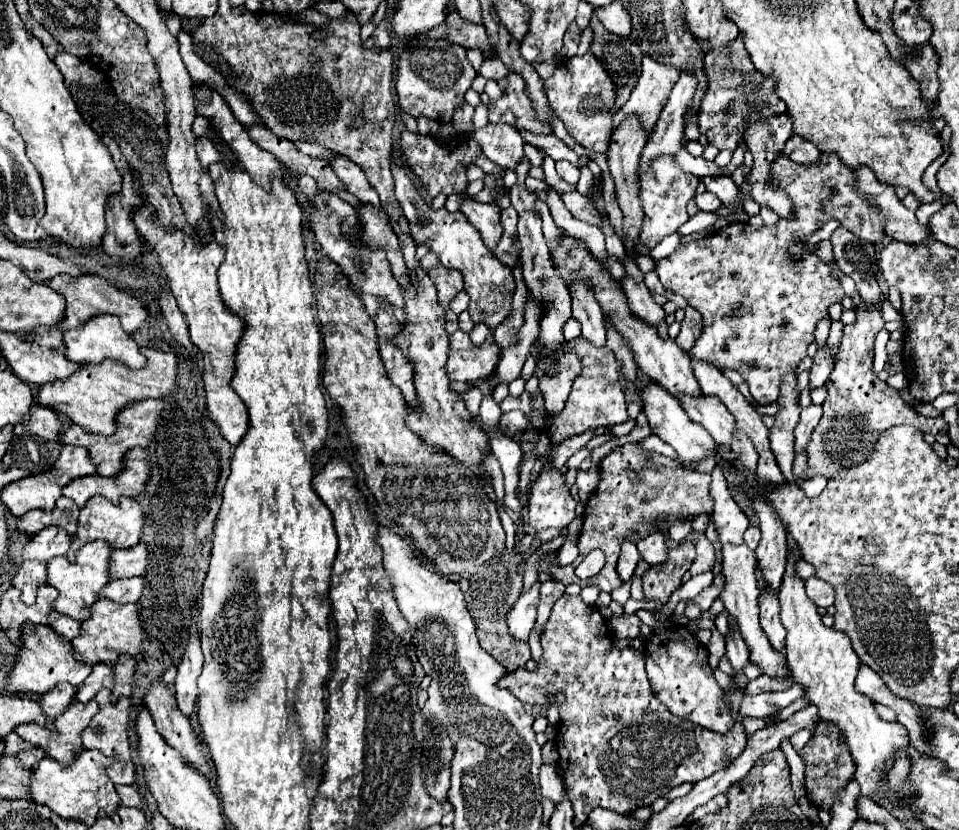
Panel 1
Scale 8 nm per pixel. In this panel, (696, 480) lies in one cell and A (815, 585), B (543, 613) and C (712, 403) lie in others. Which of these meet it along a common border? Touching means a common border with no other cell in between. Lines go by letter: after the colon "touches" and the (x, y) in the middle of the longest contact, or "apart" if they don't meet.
A: apart
B: touches (559, 581)
C: apart

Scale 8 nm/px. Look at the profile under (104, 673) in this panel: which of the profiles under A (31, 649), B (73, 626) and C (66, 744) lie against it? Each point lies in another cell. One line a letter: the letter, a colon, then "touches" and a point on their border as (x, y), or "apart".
A: touches (87, 677)
B: apart
C: touches (84, 703)

